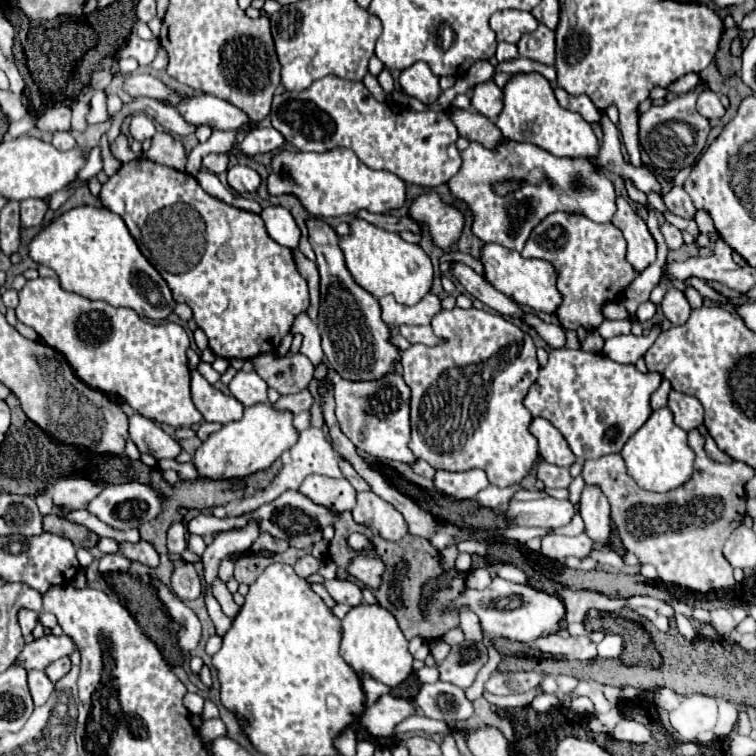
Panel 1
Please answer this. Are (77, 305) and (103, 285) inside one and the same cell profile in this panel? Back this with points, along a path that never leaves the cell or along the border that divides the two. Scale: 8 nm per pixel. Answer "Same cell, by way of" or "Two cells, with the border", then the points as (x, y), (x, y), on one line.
Two cells, with the border (65, 290), (85, 296), (89, 300), (102, 300), (107, 302), (107, 304), (111, 304)

